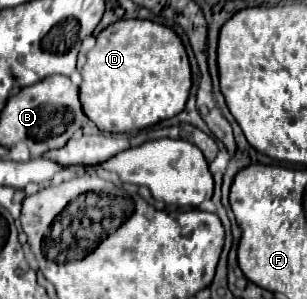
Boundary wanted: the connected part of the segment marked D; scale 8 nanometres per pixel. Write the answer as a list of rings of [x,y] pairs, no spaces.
[[[120,19],[100,31],[80,73],[82,109],[100,131],[108,133],[136,133],[178,115],[192,87],[191,66],[180,37],[148,19]]]

